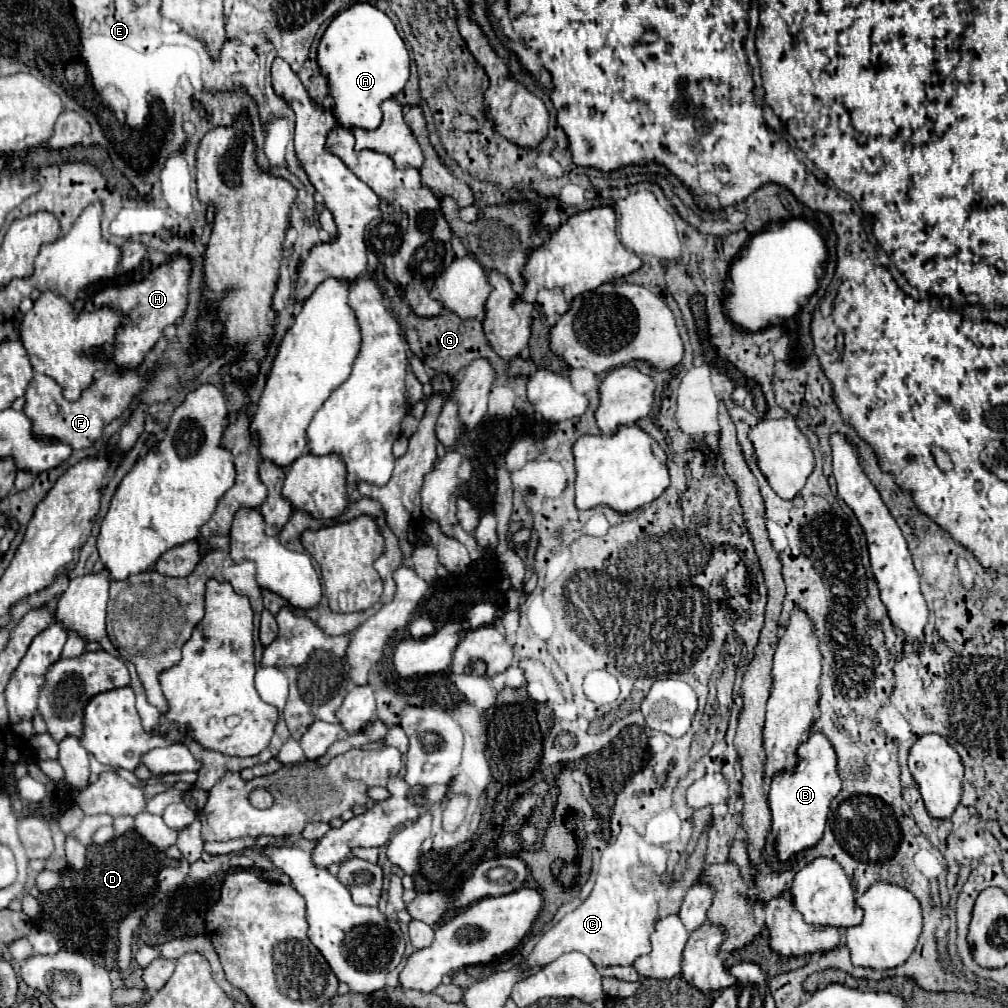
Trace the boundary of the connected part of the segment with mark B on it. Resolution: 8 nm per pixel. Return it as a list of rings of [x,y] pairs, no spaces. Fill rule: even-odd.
[[[814,732],[800,748],[798,748],[798,766],[796,770],[776,774],[770,782],[768,802],[772,810],[772,834],[776,838],[776,850],[780,860],[790,858],[796,852],[812,848],[824,832],[826,818],[830,812],[832,798],[842,790],[842,780],[838,778],[838,754],[834,754],[834,746],[822,732]]]

